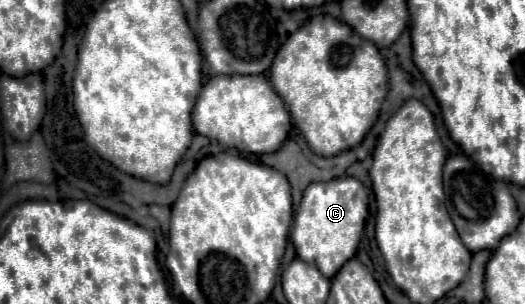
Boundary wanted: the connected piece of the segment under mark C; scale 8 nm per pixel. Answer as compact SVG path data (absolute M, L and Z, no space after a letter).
M334 178L330 182L314 182L304 190L300 208L294 216L292 242L300 260L314 264L326 278L332 278L346 260L356 254L360 234L369 216L368 194L356 178Z

